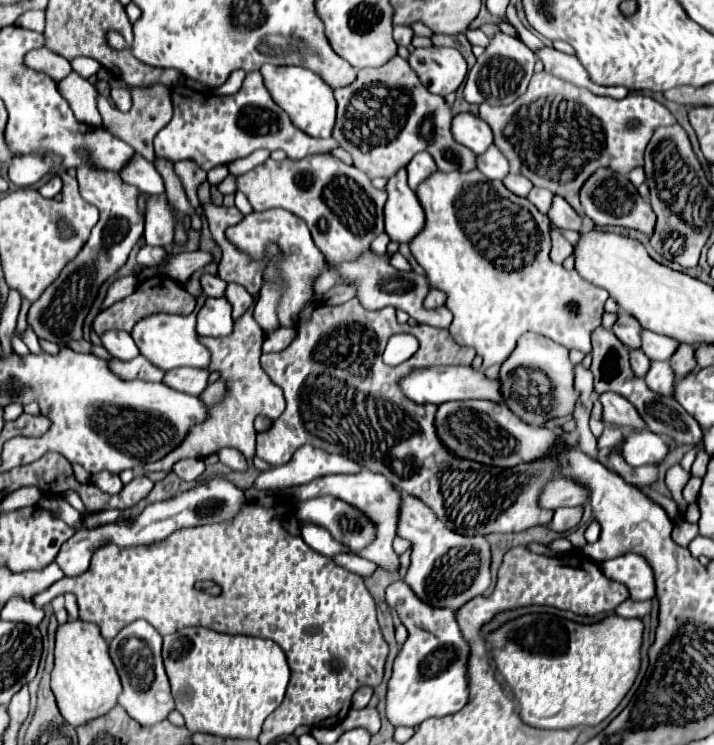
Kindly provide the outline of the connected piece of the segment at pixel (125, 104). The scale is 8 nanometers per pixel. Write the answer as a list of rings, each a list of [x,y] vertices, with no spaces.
[[[114,87],[112,99],[120,111],[128,111],[132,107],[132,93],[126,87]]]

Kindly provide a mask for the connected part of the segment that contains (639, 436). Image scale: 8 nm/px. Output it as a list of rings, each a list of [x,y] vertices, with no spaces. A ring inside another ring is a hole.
[[[632,429],[620,443],[618,453],[632,467],[640,467],[646,463],[660,463],[666,457],[666,443],[662,441],[660,435],[652,433],[650,429],[642,431]]]

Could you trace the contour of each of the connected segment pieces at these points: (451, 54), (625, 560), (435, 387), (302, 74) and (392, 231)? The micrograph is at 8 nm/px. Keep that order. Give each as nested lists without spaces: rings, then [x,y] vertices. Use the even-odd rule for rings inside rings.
[[[422,47],[410,53],[410,67],[430,93],[446,97],[466,77],[466,59],[454,47]]]
[[[624,553],[616,559],[602,563],[602,571],[610,579],[624,583],[630,589],[630,597],[634,601],[646,601],[656,597],[654,571],[650,569],[650,563],[642,555]]]
[[[426,367],[414,369],[398,381],[402,393],[414,403],[432,403],[442,405],[446,401],[462,401],[462,399],[490,399],[500,401],[498,397],[498,381],[486,379],[480,371],[472,367]]]
[[[264,65],[260,73],[274,101],[290,115],[292,123],[298,129],[302,129],[310,137],[320,139],[332,137],[336,125],[336,99],[332,87],[318,73],[306,67],[274,67],[274,65]]]
[[[400,169],[386,185],[386,233],[396,243],[410,243],[424,229],[424,209],[406,183],[406,169]]]

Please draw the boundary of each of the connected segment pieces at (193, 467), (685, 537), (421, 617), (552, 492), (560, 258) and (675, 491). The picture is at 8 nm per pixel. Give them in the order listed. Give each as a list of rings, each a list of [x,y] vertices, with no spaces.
[[[186,459],[186,461],[178,461],[178,465],[172,469],[180,479],[194,483],[198,477],[204,475],[206,465],[202,459]]]
[[[676,521],[674,531],[672,531],[672,539],[680,545],[680,547],[688,547],[688,543],[694,539],[694,535],[698,535],[698,527],[688,523],[688,521]]]
[[[396,581],[386,589],[386,603],[400,615],[408,629],[408,639],[400,649],[386,695],[386,715],[394,727],[416,727],[424,719],[458,713],[470,697],[468,659],[470,645],[460,633],[456,615],[450,609],[430,609],[418,601],[404,581]]]
[[[548,481],[538,499],[540,509],[550,509],[550,511],[582,503],[586,503],[586,489],[574,485],[574,481]]]
[[[552,229],[552,259],[556,263],[564,263],[564,259],[572,255],[572,249],[574,247],[568,243],[568,239],[558,229]]]
[[[674,465],[674,467],[670,467],[670,469],[666,471],[666,485],[668,489],[672,491],[672,497],[676,499],[678,507],[680,507],[680,515],[686,515],[688,503],[686,503],[684,497],[682,497],[682,489],[684,489],[684,485],[688,483],[690,477],[692,477],[692,475],[690,475],[688,471],[684,471],[680,465]]]

